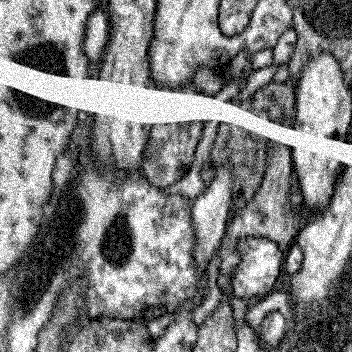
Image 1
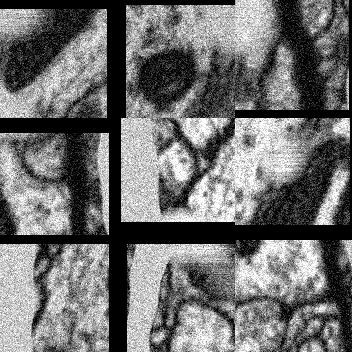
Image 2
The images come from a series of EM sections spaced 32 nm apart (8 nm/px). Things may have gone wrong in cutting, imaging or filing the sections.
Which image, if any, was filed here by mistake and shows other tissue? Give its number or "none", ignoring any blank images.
none

